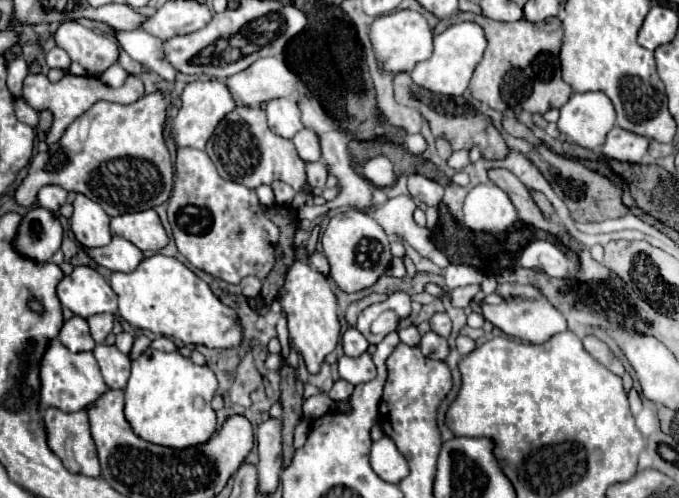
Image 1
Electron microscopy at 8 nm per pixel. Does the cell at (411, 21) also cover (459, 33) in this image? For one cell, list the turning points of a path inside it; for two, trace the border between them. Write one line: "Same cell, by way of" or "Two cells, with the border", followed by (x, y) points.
Two cells, with the border (410, 73), (419, 62), (424, 62), (432, 56), (434, 35), (436, 33)

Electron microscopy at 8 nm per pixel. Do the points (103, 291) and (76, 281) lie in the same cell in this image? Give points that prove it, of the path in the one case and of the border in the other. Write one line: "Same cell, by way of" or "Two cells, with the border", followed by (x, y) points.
Same cell, by way of (89, 283)

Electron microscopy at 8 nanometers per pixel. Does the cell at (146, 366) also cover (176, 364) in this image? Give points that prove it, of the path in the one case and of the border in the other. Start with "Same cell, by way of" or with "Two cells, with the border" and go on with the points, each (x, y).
Same cell, by way of (161, 366)

